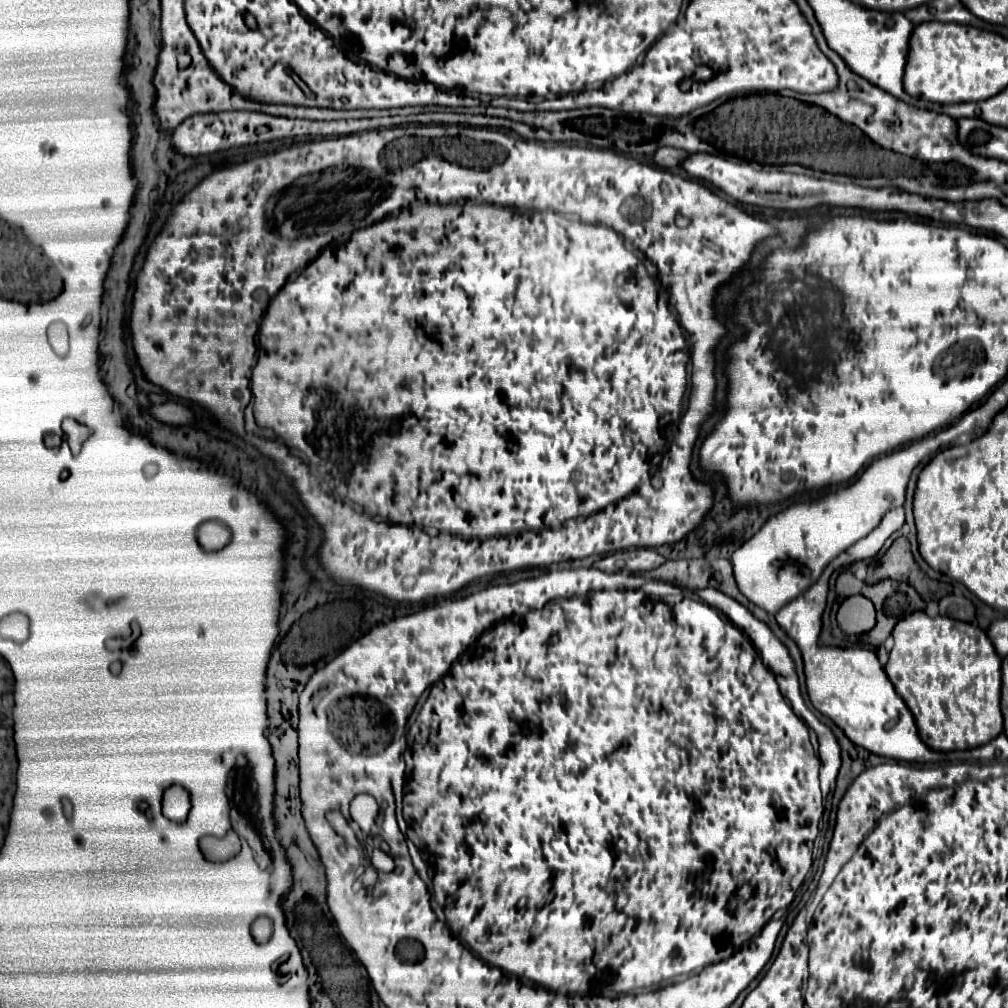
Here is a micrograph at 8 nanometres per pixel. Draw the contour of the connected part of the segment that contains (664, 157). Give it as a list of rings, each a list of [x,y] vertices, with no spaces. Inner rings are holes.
[[[659,148],[659,152],[655,152],[655,162],[661,168],[675,168],[681,166],[681,162],[689,156],[689,152],[679,150],[679,148]]]

